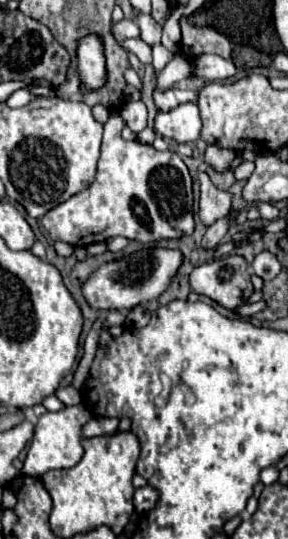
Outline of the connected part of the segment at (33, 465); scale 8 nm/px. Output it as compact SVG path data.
M65 407L61 411L47 411L39 417L35 425L35 435L31 439L27 459L23 463L23 475L41 477L45 471L51 469L69 469L77 465L83 457L81 447L81 427L91 419L91 413L83 407Z

